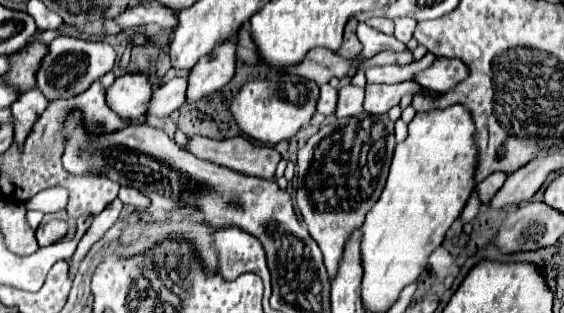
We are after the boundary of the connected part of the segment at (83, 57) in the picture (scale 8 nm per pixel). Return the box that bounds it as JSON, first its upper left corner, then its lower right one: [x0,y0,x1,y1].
[36,36,116,102]

